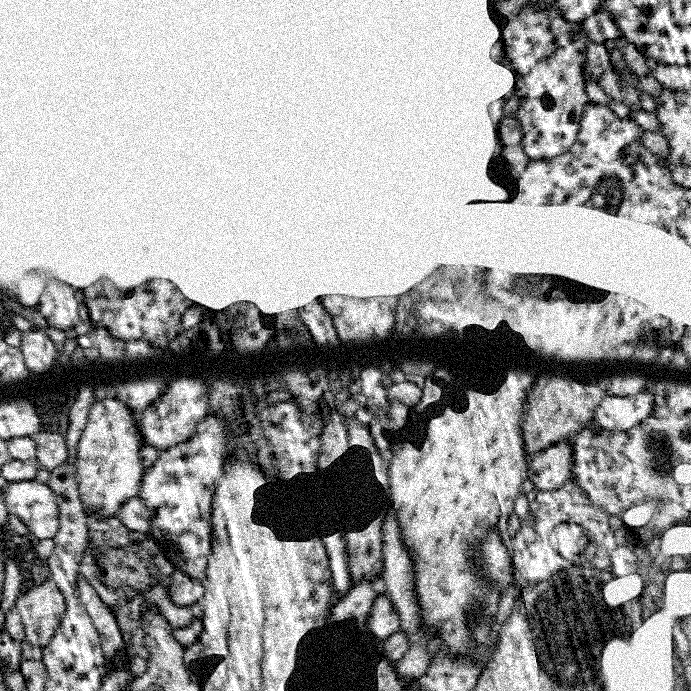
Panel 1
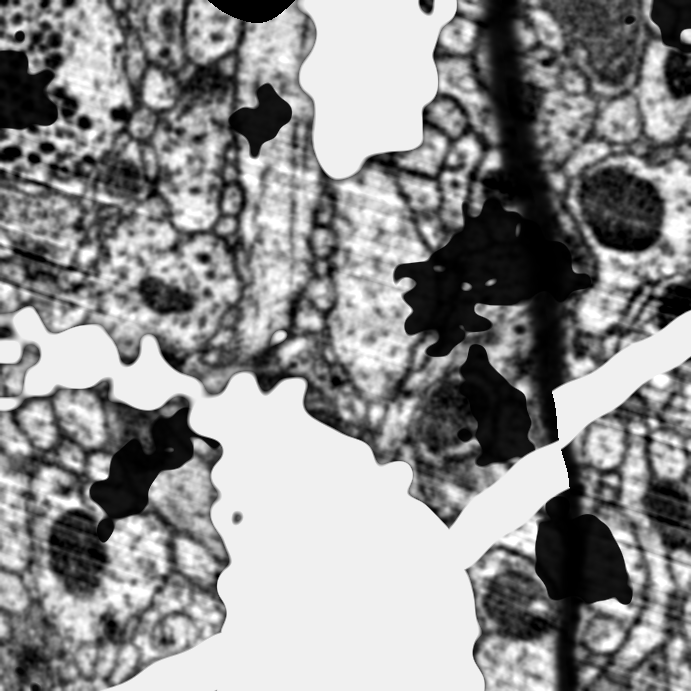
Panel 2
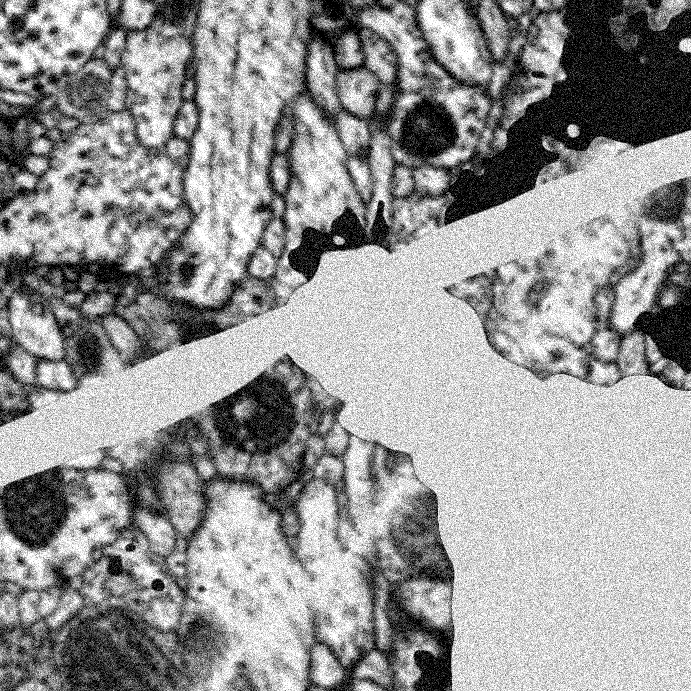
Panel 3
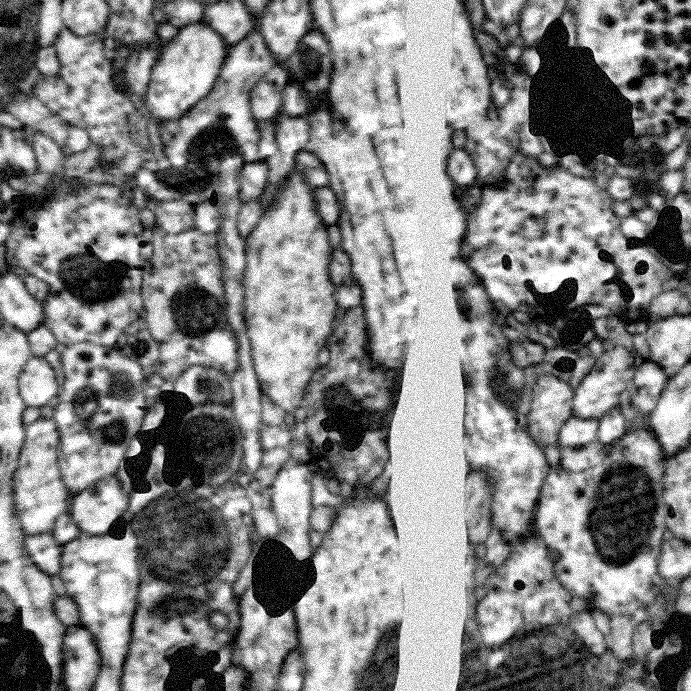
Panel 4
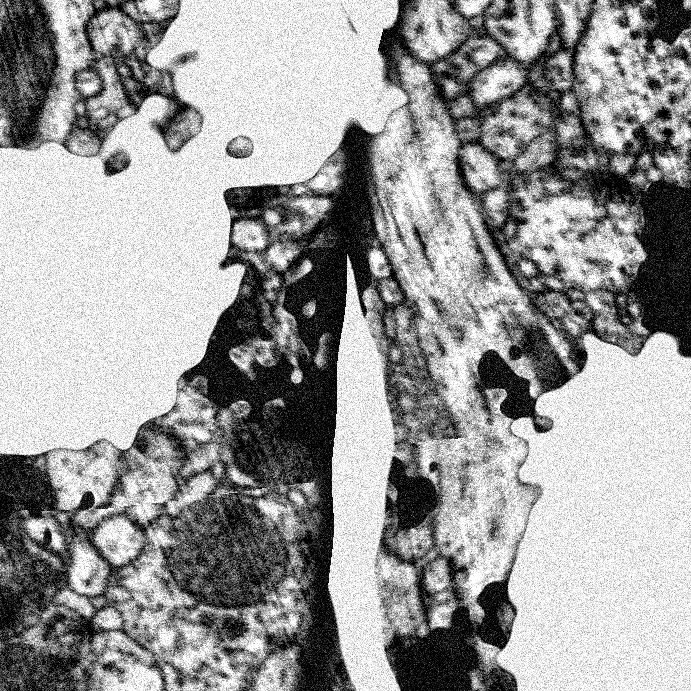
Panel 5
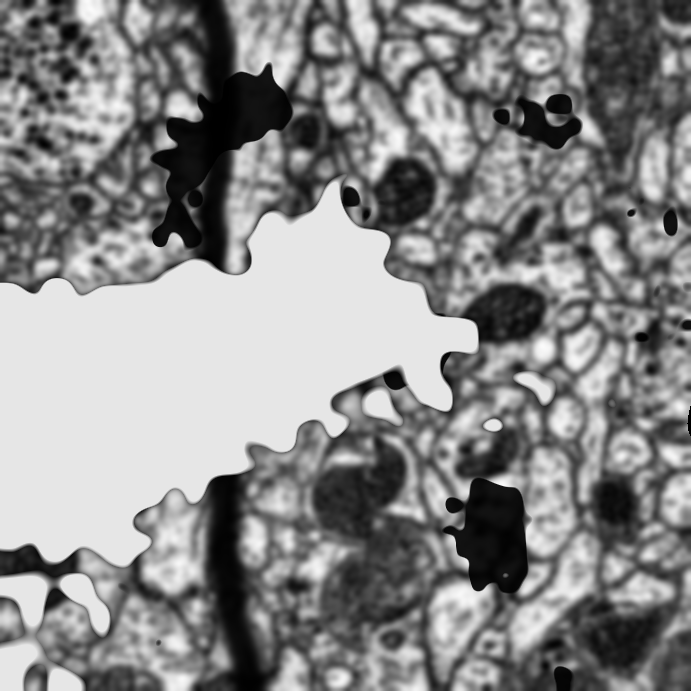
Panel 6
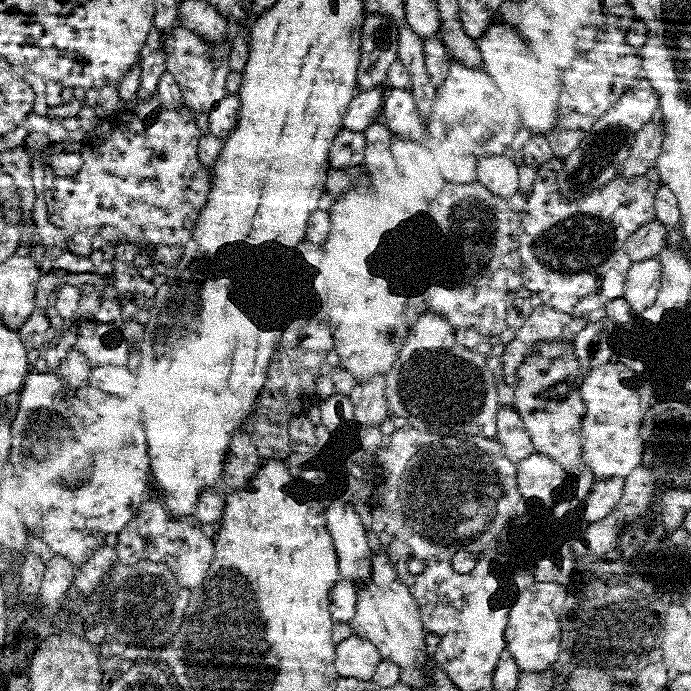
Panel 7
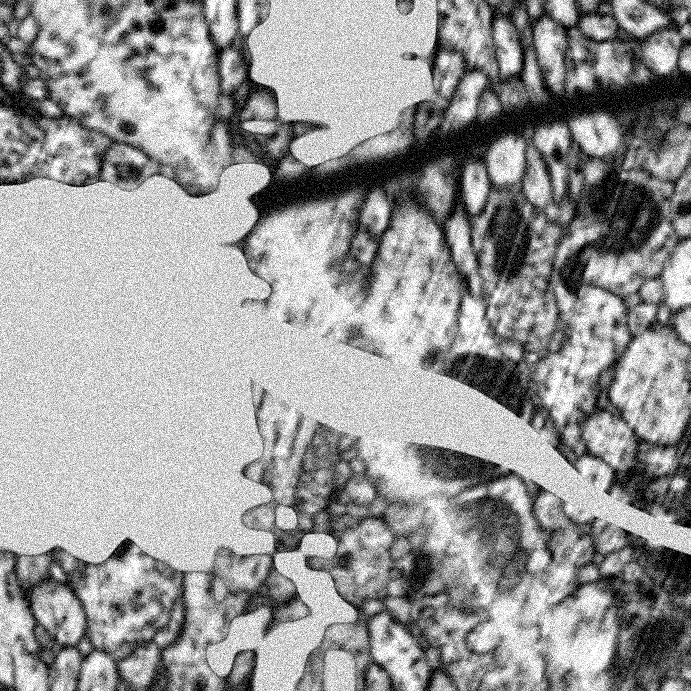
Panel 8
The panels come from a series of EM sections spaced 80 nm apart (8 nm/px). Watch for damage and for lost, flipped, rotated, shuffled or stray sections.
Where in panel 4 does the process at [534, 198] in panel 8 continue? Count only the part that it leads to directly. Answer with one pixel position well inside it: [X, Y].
[173, 218]

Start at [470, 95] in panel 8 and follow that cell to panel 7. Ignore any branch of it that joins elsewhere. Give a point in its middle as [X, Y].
[365, 110]

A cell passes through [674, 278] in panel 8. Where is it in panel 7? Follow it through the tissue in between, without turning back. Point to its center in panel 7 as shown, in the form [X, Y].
[642, 282]

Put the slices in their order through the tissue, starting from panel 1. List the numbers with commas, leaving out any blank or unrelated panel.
1, 2, 3, 4, 6, 7, 5, 8

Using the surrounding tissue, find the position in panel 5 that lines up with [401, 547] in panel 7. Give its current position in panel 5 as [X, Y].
[281, 612]

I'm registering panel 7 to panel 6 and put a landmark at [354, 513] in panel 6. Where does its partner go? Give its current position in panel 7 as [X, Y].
[434, 401]

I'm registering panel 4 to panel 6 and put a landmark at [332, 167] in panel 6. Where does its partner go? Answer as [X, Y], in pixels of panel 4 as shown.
[291, 108]

